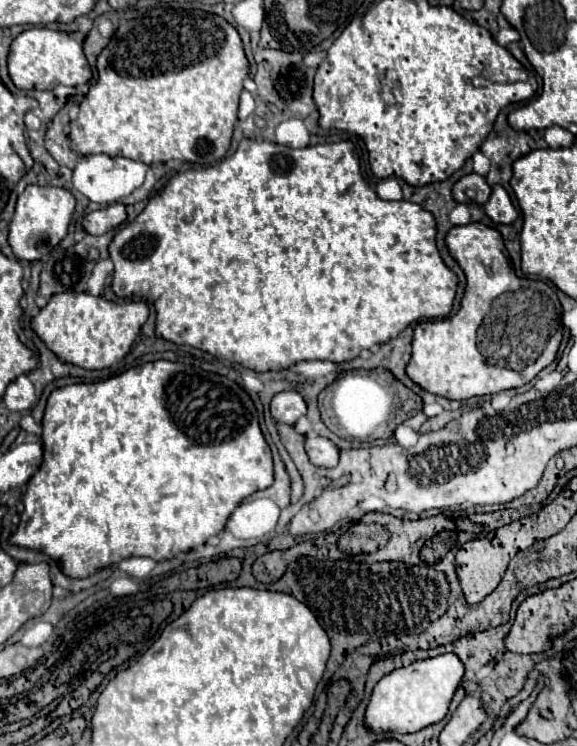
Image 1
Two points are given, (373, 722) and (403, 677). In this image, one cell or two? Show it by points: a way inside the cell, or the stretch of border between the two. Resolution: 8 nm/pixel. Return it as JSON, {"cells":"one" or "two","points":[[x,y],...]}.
{"cells":"one","points":[[392,698]]}

